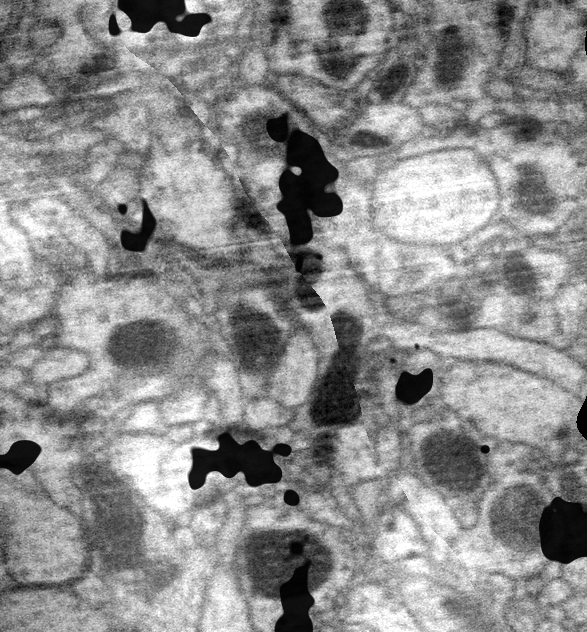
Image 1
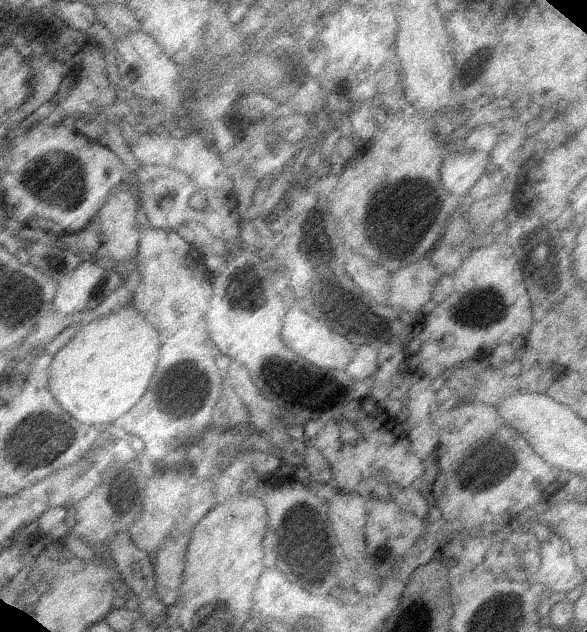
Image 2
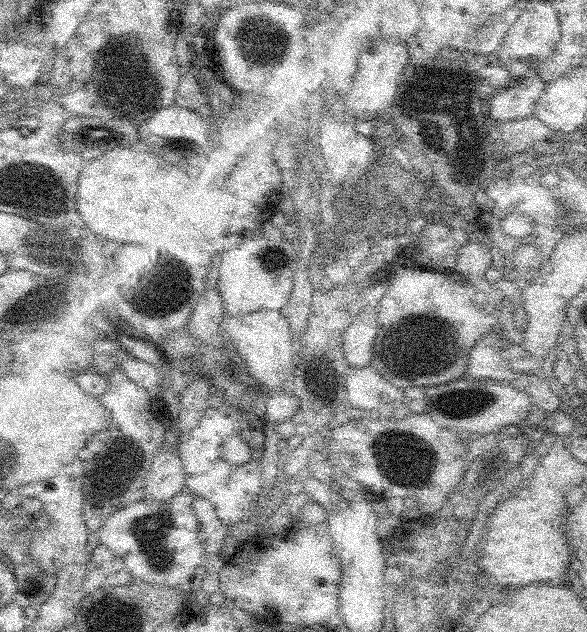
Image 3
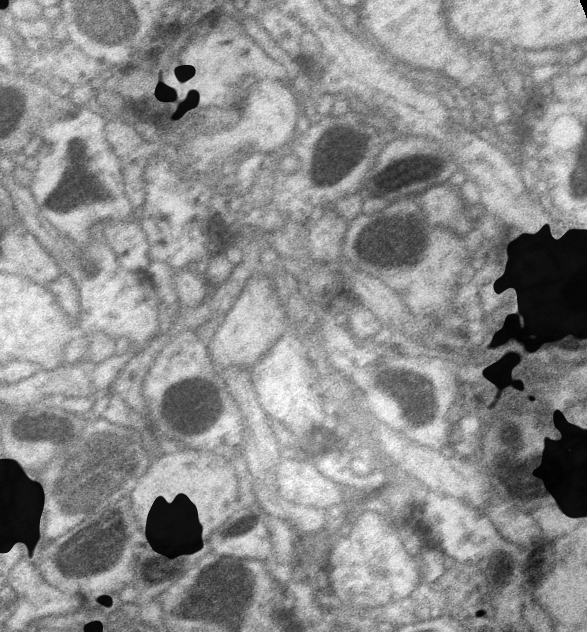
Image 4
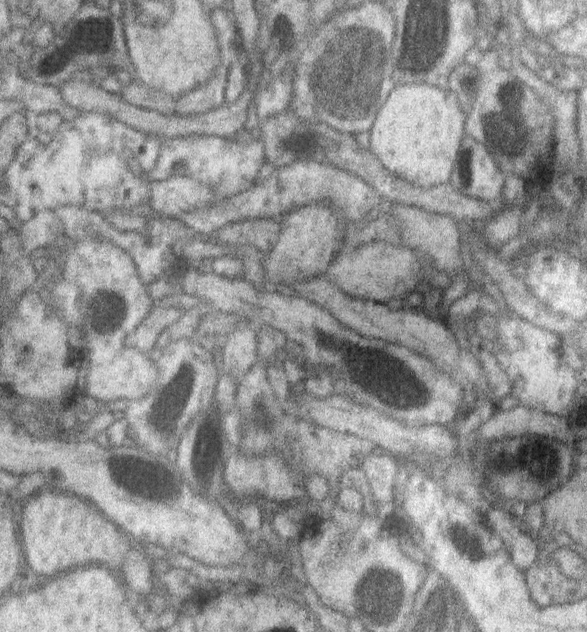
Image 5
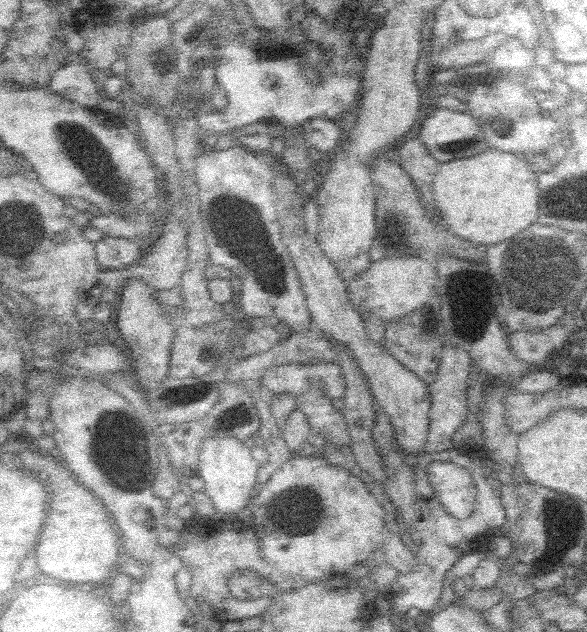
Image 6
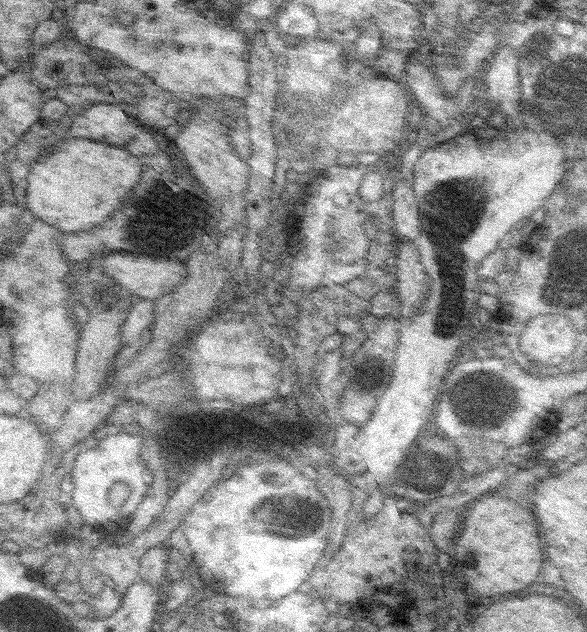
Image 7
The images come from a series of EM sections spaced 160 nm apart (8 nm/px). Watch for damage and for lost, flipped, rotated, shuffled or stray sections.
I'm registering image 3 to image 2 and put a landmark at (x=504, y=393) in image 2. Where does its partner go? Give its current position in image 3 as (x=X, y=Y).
(x=360, y=534)

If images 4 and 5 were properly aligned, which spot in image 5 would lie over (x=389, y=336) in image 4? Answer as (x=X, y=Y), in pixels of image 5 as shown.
(x=349, y=395)

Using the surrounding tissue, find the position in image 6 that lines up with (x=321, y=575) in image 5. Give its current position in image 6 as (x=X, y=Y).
(x=35, y=280)

